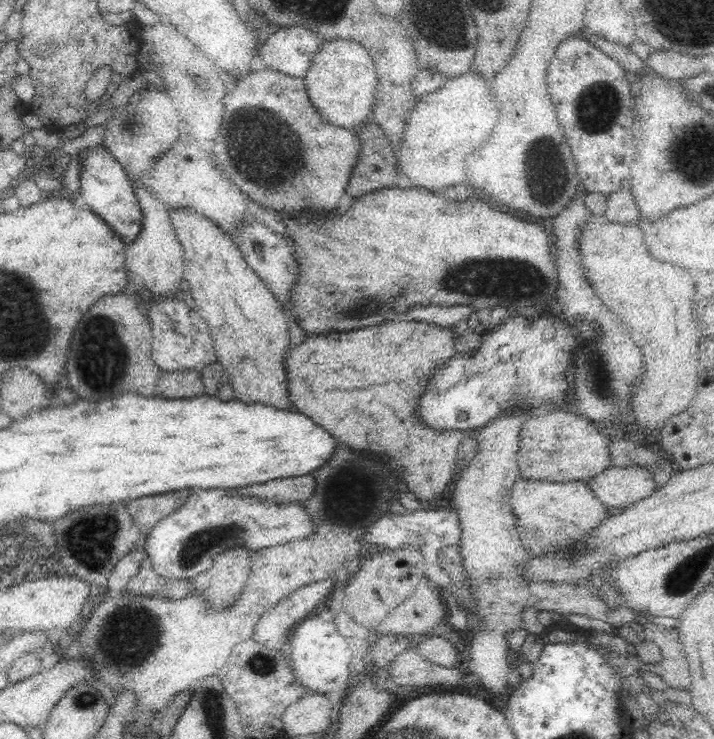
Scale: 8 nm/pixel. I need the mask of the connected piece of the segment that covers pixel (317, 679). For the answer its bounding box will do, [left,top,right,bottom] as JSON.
[290,606,352,695]

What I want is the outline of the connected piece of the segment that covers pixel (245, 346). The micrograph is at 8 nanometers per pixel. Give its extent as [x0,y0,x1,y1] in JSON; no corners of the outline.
[169,210,298,412]

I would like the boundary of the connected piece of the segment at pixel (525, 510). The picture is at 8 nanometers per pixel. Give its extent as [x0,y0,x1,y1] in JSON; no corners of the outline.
[509,478,608,555]

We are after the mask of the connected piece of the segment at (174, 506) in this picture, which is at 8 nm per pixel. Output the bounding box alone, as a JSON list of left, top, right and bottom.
[126,489,188,536]

